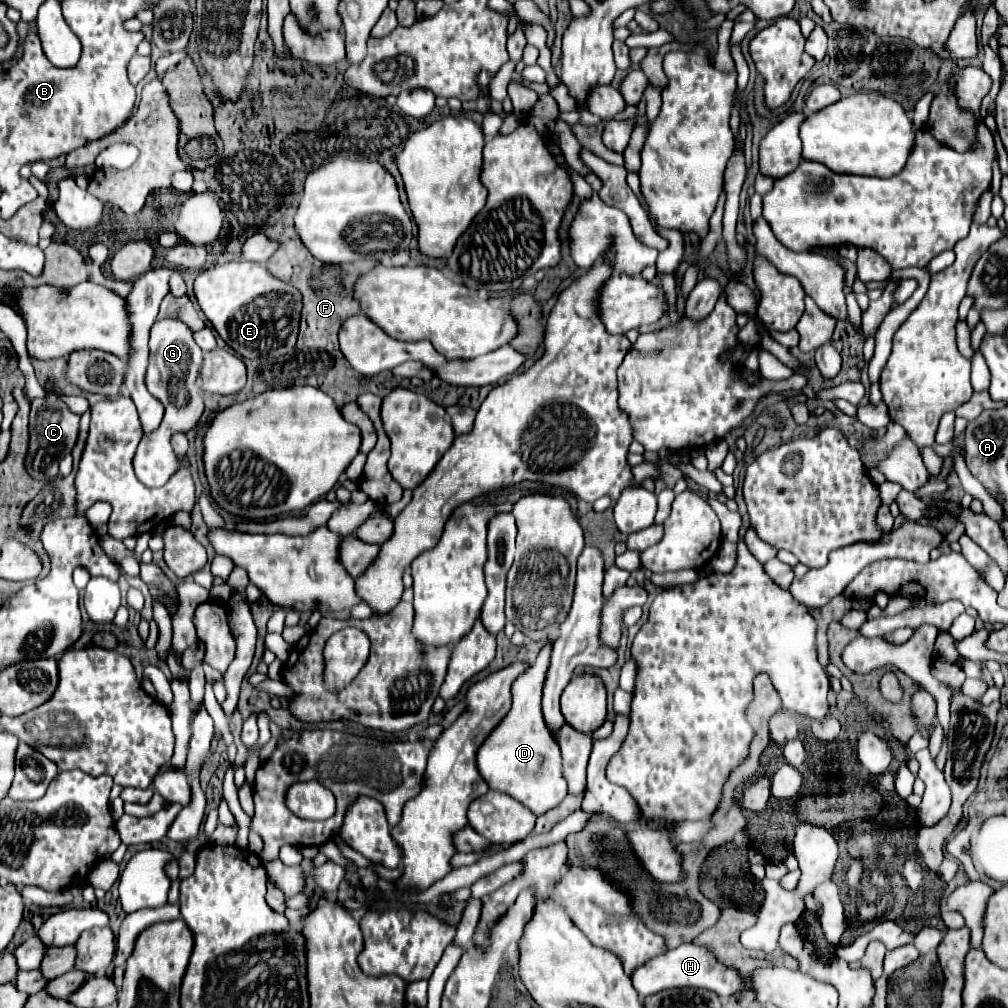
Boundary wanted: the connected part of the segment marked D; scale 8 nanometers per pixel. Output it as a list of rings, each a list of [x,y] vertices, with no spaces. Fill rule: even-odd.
[[[550,637],[548,643],[538,653],[536,661],[526,669],[512,685],[512,709],[504,717],[504,721],[488,735],[484,745],[478,751],[478,769],[488,783],[492,791],[506,793],[532,809],[536,815],[544,815],[546,811],[558,807],[562,799],[566,797],[566,781],[562,777],[560,769],[560,749],[554,737],[548,733],[548,727],[542,719],[540,711],[540,699],[542,699],[542,687],[544,677],[550,665],[550,653],[552,653],[552,641],[556,637]]]

